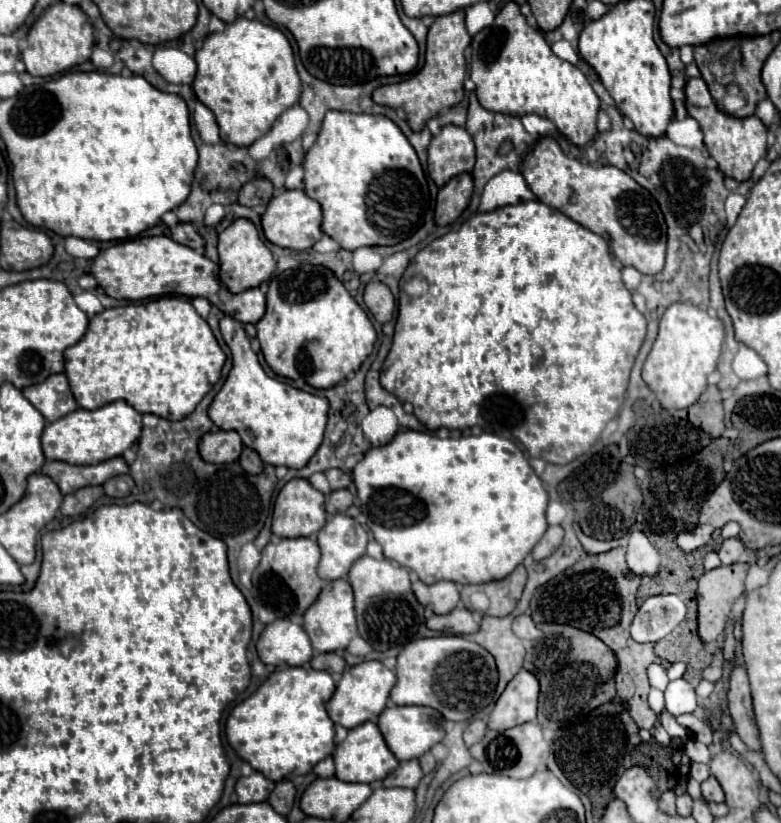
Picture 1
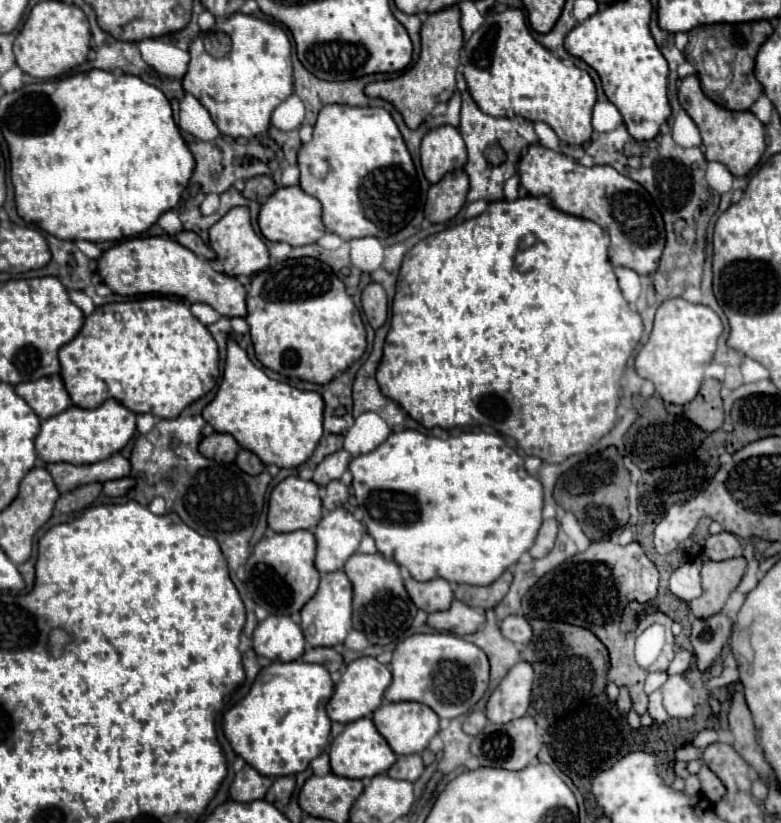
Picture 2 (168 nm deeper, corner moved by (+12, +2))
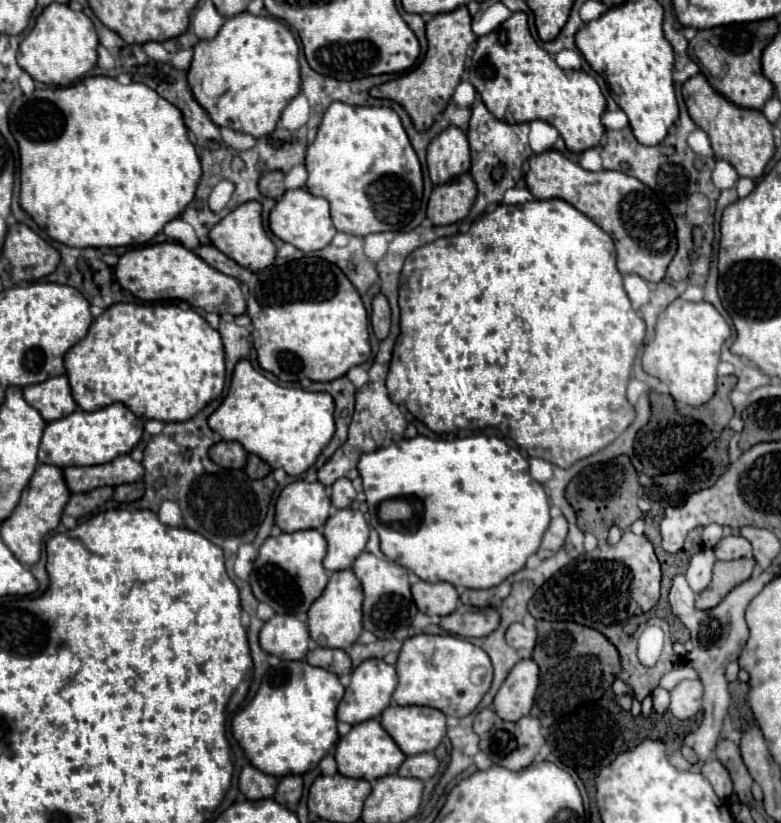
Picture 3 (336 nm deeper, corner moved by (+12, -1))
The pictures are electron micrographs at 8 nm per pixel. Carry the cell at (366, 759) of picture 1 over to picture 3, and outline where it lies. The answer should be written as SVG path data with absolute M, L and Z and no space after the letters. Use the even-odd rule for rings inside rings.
M366 720L366 722L352 726L352 730L346 736L342 736L336 744L338 772L344 776L350 776L350 778L364 778L368 782L388 776L388 774L396 774L400 764L404 762L404 758L406 758L404 752L398 748L398 744L382 728L382 724L378 720Z

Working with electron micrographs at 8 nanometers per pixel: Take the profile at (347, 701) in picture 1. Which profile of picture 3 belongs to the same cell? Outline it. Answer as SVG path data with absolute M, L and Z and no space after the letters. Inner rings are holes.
M366 660L362 662L354 672L352 672L352 682L346 688L346 694L338 706L338 720L340 722L348 722L348 724L360 724L368 718L378 718L390 704L392 692L396 690L398 678L396 678L396 670L394 666L386 664L384 660Z

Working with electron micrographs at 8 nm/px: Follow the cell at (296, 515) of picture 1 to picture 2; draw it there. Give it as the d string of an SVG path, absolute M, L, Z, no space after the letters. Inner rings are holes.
M286 477L280 481L268 501L268 527L276 533L314 529L322 517L320 491L314 481Z

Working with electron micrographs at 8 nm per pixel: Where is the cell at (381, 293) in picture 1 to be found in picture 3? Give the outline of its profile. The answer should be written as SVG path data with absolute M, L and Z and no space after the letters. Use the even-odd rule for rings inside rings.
M378 294L372 302L372 316L370 316L370 324L378 340L384 340L388 336L390 320L392 320L392 314L390 314L388 300L384 298L384 294Z

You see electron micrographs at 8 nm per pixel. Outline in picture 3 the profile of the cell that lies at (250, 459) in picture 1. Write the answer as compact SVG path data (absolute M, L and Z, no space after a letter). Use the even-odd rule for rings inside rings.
M254 454L248 456L246 474L248 474L250 478L264 478L264 476L268 476L270 472L272 472L272 468L270 468L260 456L254 456Z

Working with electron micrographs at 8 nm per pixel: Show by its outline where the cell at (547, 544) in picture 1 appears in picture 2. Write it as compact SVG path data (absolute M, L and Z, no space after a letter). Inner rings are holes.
M546 519L540 527L540 533L530 549L530 555L534 559L538 557L544 557L548 555L548 551L554 547L554 541L556 541L556 533L558 533L558 521L556 519Z

